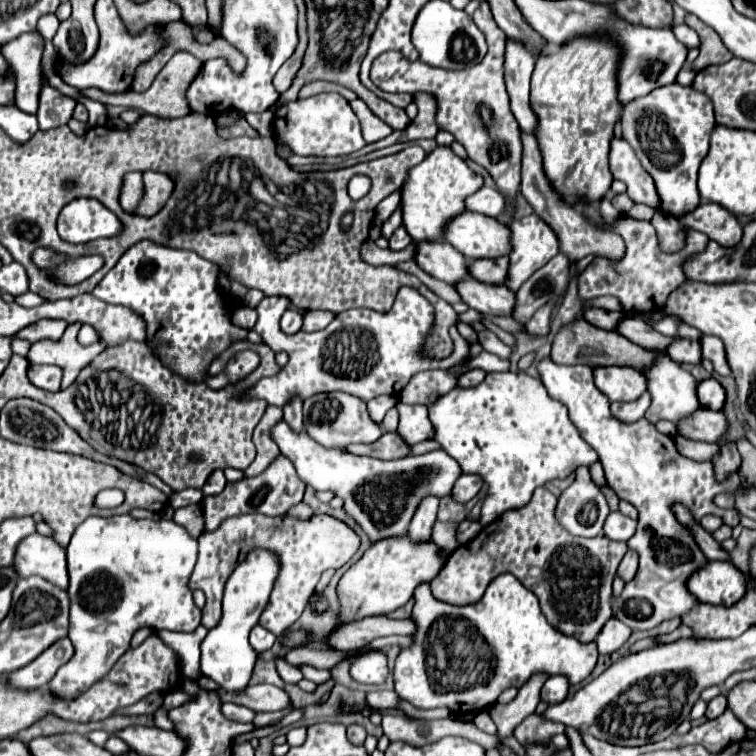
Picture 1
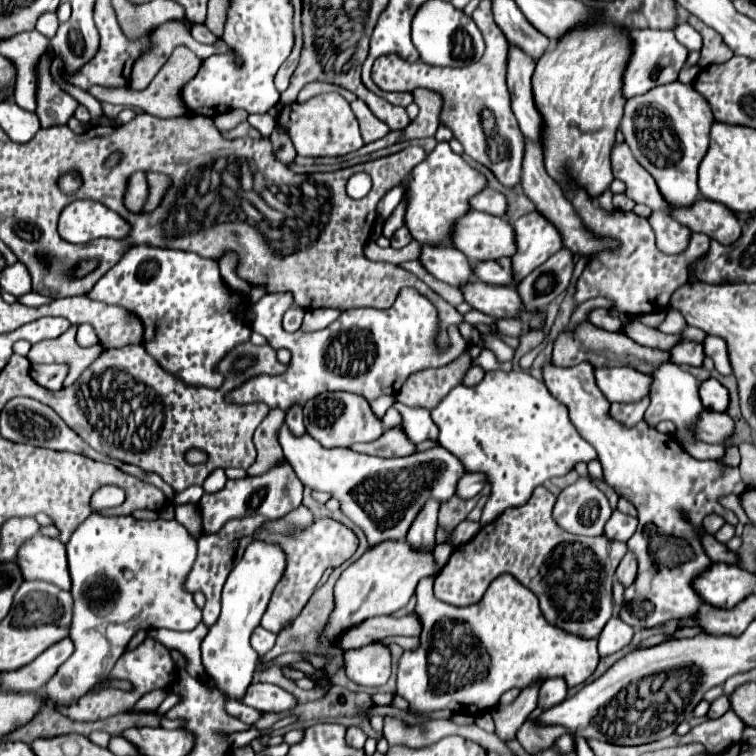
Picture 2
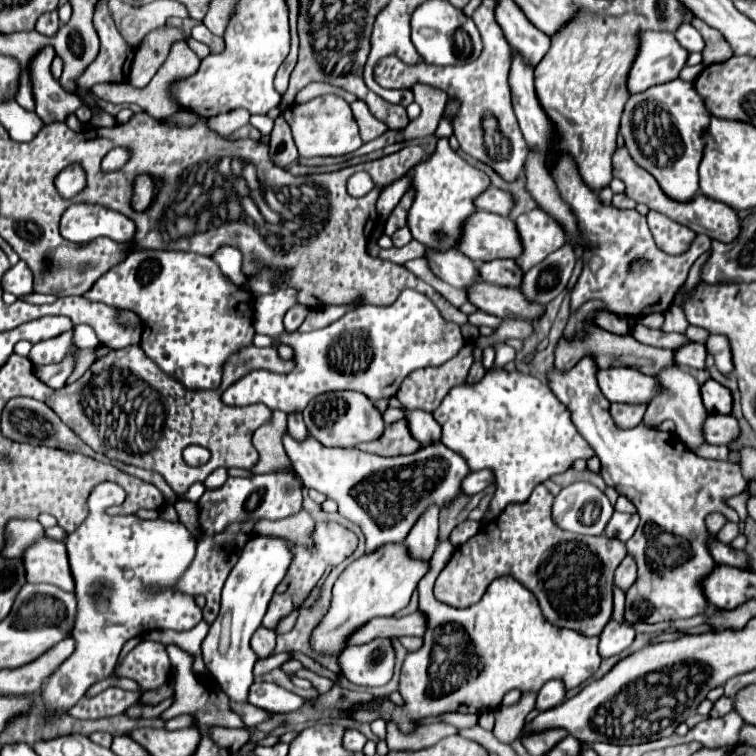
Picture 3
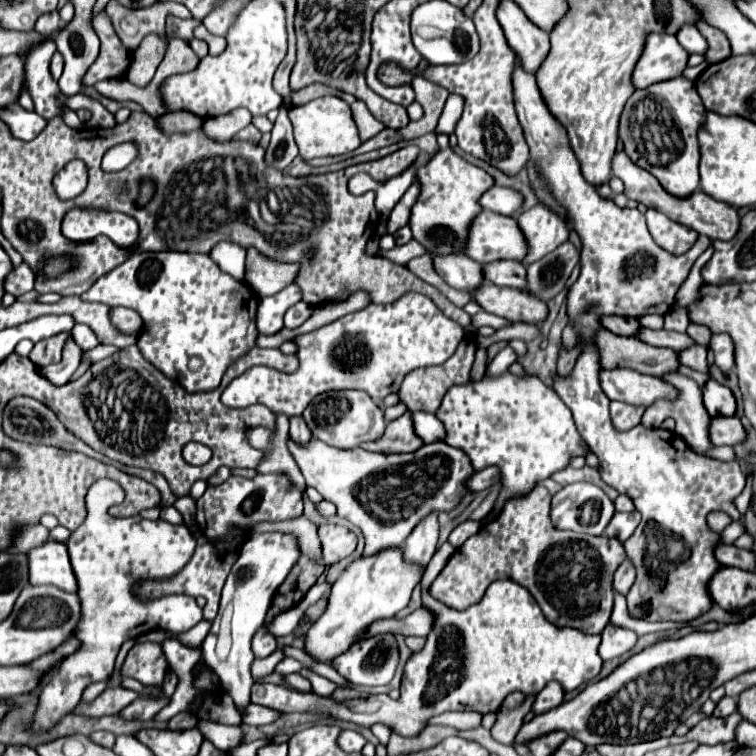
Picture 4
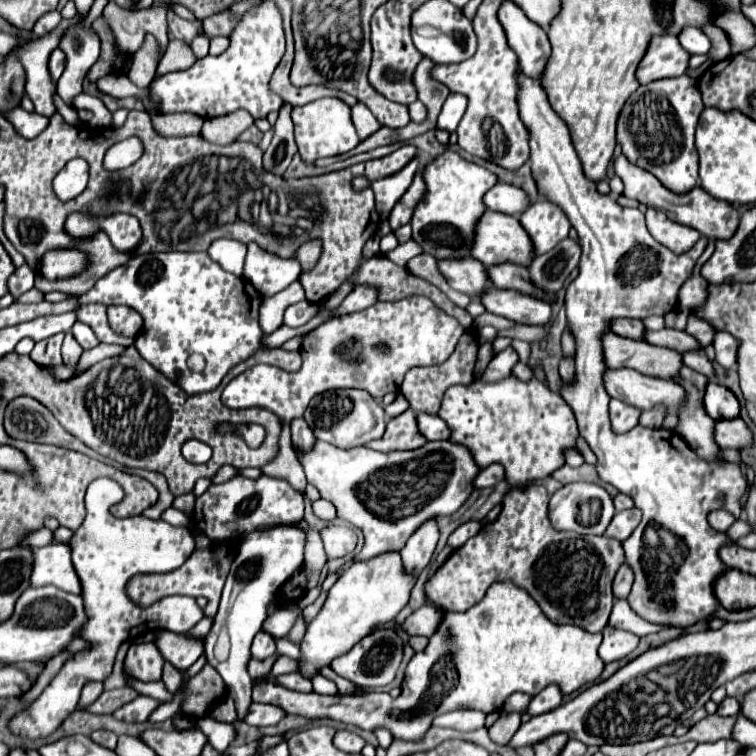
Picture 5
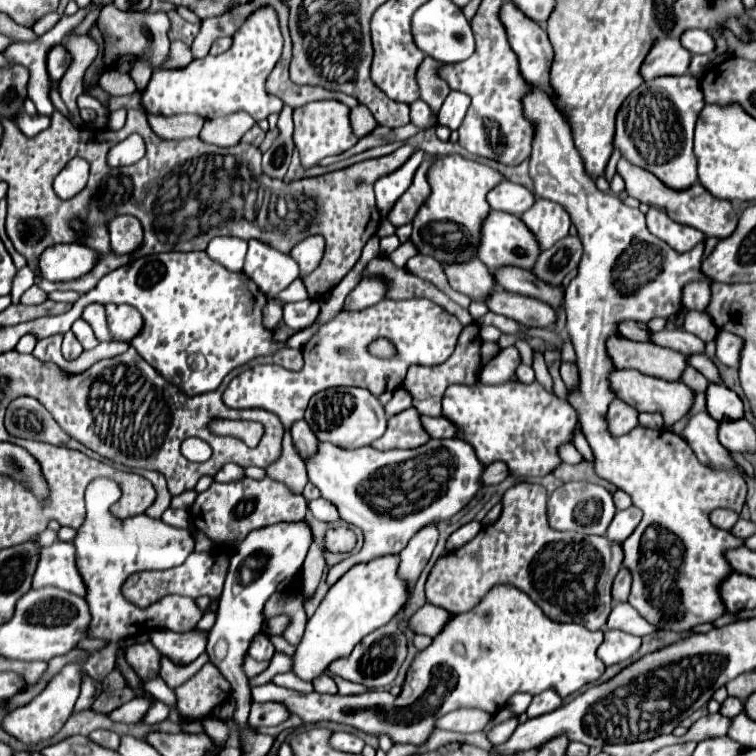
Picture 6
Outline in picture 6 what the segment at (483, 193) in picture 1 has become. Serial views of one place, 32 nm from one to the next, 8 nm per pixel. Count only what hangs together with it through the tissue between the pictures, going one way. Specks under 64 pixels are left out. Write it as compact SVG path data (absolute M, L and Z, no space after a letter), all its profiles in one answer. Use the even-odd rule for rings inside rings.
M504 180L488 194L488 204L492 210L510 212L516 216L522 216L524 210L530 210L530 206L536 202L536 196L522 184Z

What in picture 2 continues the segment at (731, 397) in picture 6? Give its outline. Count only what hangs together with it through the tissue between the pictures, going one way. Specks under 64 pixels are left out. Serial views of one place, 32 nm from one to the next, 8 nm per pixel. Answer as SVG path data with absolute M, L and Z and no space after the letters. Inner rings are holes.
M708 378L706 382L700 384L700 400L704 408L712 412L726 412L730 404L728 390L714 378Z

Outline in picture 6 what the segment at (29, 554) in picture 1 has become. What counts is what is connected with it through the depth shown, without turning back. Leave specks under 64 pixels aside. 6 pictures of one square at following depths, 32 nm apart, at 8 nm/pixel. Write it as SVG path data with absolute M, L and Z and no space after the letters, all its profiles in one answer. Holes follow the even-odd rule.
M56 542L42 548L32 588L44 586L56 586L72 594L86 596L86 584L82 582L78 566L74 564L74 544Z

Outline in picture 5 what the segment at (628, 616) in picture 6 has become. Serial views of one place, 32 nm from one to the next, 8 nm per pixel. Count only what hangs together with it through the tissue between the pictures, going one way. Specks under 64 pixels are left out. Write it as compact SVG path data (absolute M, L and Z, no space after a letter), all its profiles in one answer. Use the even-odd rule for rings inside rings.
M616 600L614 602L614 608L612 608L612 614L610 614L610 620L608 620L608 626L610 628L620 628L620 630L628 630L636 636L646 636L650 632L658 632L662 630L664 626L658 626L658 624L650 624L646 622L644 618L638 618L632 614L630 610L630 604L626 600Z

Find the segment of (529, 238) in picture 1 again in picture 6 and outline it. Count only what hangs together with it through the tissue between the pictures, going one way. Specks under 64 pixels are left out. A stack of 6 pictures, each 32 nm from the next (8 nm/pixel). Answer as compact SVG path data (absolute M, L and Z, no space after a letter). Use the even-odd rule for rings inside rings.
M544 198L536 200L536 204L530 210L526 210L522 214L522 220L536 234L542 250L554 246L554 242L568 236L572 224L570 214L566 208L562 208L562 204Z

